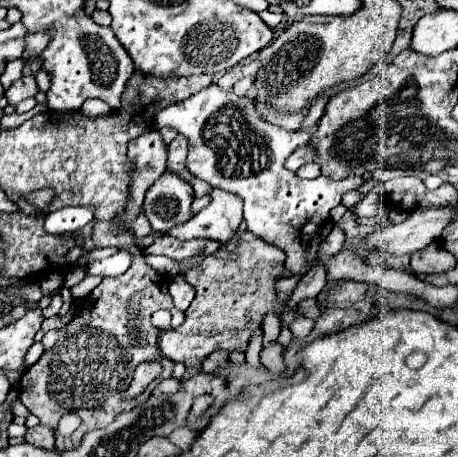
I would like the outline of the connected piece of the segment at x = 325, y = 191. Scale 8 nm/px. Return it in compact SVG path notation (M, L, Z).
M215 83L181 103L161 109L155 115L155 127L173 127L187 137L187 169L195 177L243 199L247 229L287 253L287 277L301 273L313 235L329 219L329 211L341 203L343 193L363 185L361 177L347 177L343 181L333 181L323 175L317 179L299 179L287 171L283 161L299 145L307 145L309 133L285 131L263 121L251 99L223 91Z

